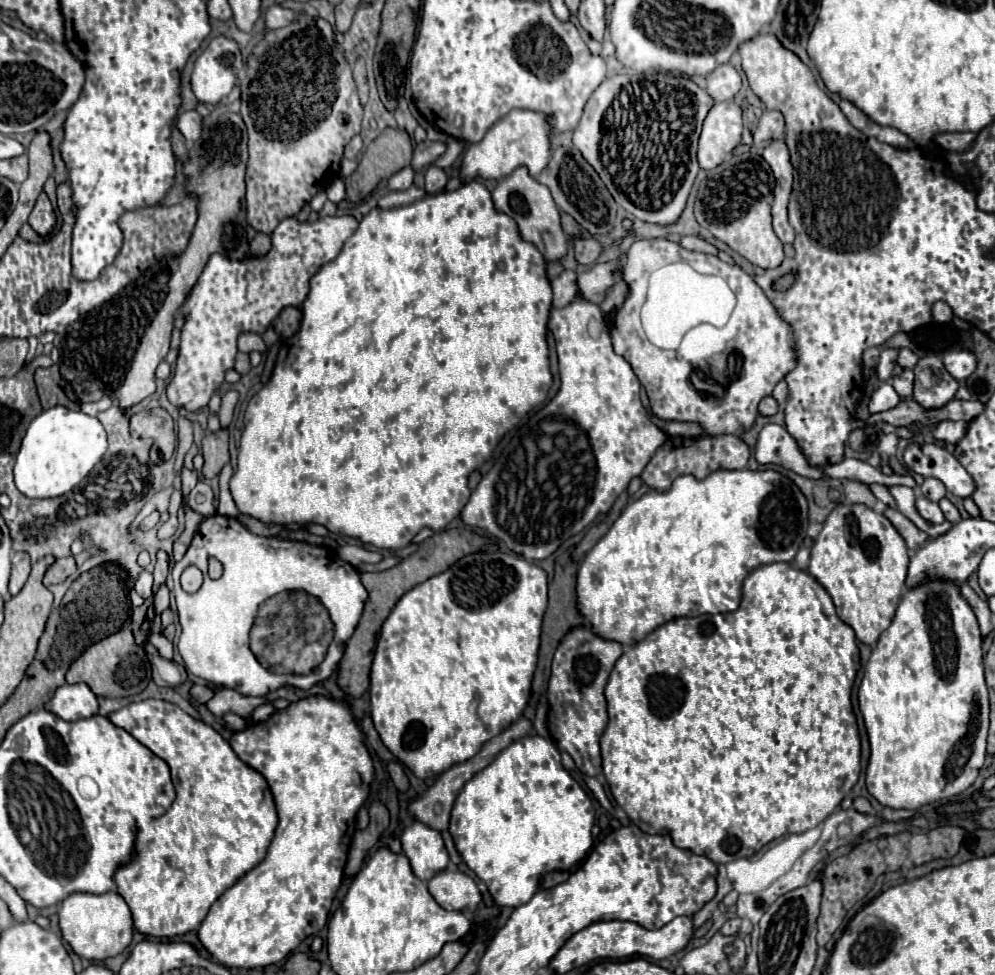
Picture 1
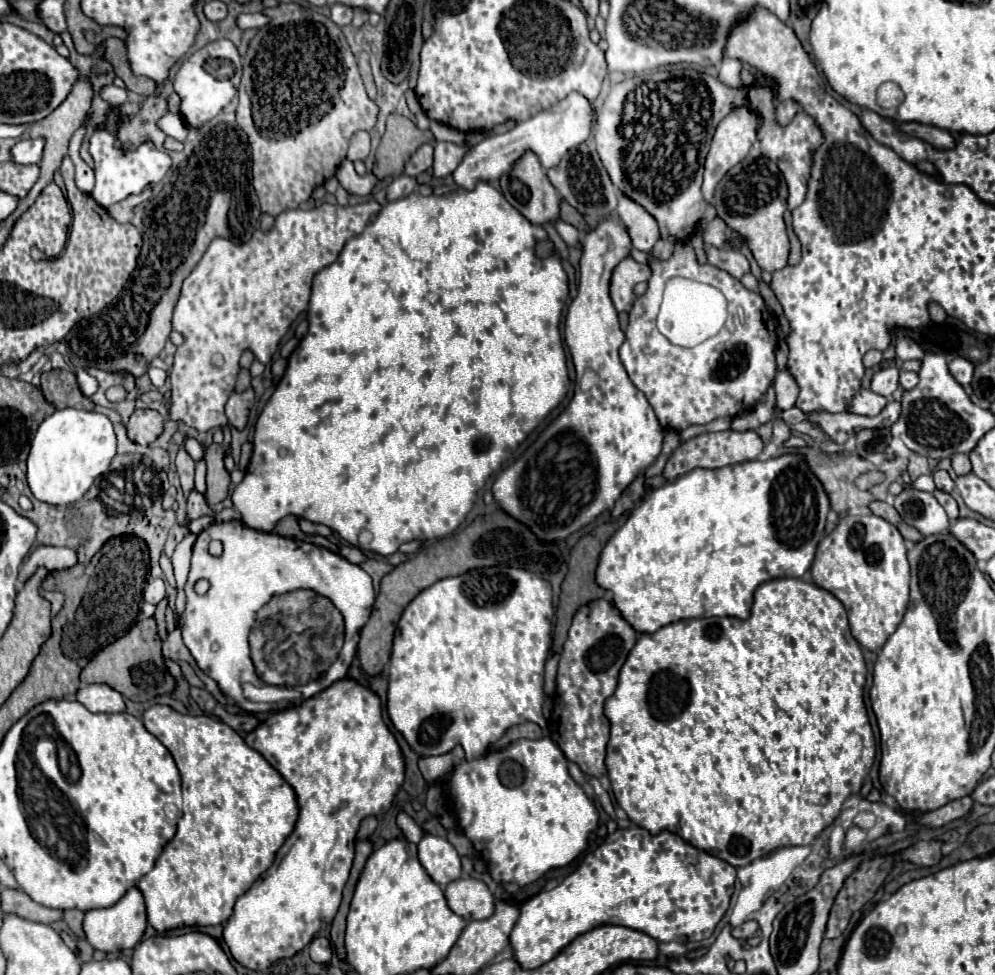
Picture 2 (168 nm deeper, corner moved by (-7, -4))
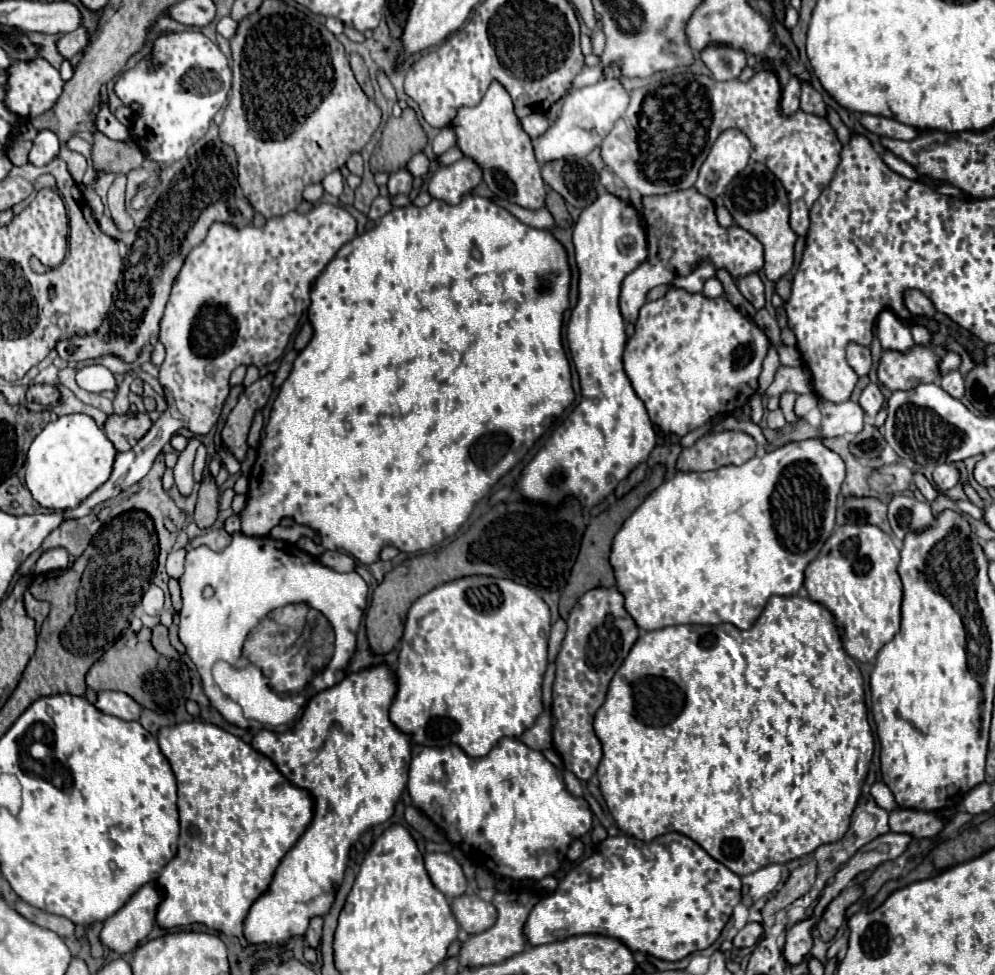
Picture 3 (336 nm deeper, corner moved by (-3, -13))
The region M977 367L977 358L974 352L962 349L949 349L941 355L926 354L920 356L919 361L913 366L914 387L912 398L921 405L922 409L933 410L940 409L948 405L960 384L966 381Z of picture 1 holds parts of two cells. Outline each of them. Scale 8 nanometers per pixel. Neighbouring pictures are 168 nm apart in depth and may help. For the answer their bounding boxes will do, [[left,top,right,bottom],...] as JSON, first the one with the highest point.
[[941,349,977,383],[912,355,960,409]]

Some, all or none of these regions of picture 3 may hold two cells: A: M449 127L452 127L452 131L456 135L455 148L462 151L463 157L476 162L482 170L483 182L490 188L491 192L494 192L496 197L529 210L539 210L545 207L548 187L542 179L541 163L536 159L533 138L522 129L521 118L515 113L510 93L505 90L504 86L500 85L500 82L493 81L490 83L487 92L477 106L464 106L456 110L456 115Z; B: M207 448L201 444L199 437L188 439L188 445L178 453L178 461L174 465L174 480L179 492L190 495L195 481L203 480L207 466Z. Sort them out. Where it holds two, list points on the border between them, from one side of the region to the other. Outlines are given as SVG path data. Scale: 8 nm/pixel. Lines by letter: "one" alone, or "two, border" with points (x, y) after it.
A: one
B: two, border (201, 444), (195, 451), (192, 464), (192, 476), (195, 480)

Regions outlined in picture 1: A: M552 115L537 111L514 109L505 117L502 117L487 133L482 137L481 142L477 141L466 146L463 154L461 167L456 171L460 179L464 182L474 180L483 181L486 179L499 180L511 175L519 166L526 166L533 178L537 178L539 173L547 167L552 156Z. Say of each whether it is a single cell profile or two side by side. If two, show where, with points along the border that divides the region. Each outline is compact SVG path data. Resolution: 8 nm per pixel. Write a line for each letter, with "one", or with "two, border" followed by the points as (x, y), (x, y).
A: one

